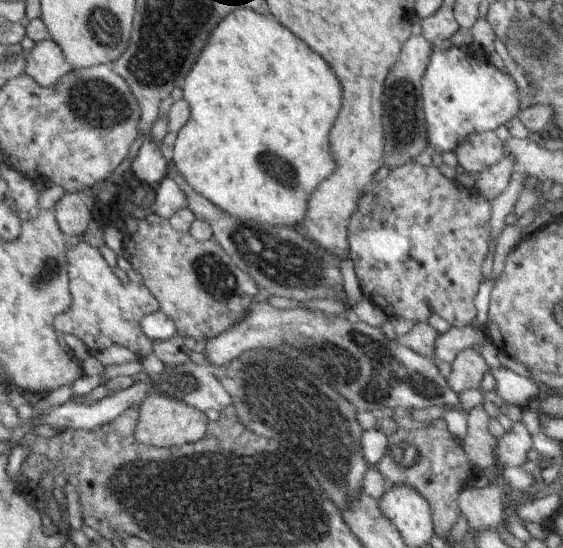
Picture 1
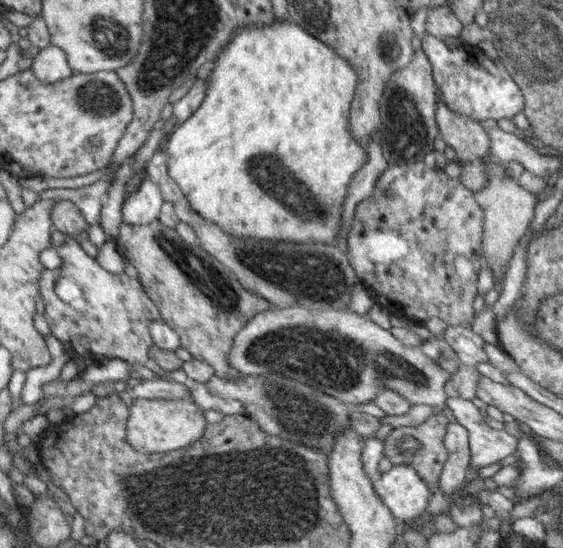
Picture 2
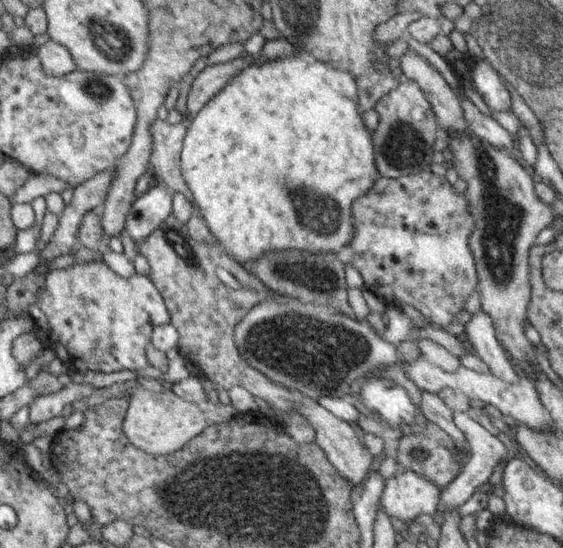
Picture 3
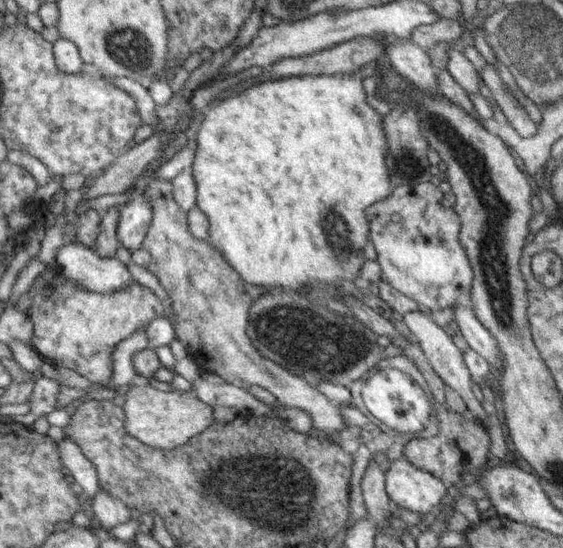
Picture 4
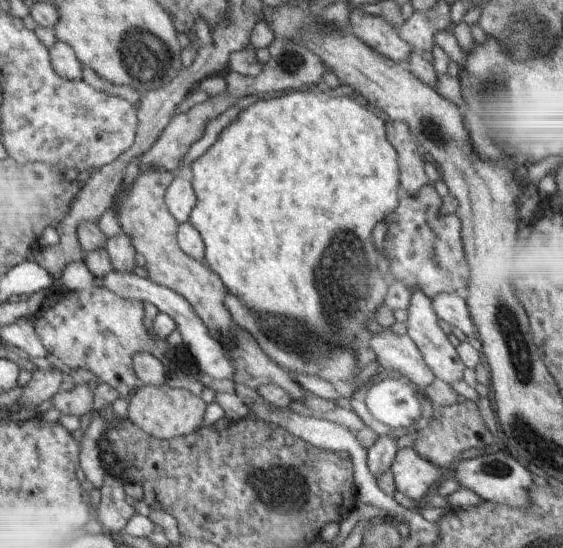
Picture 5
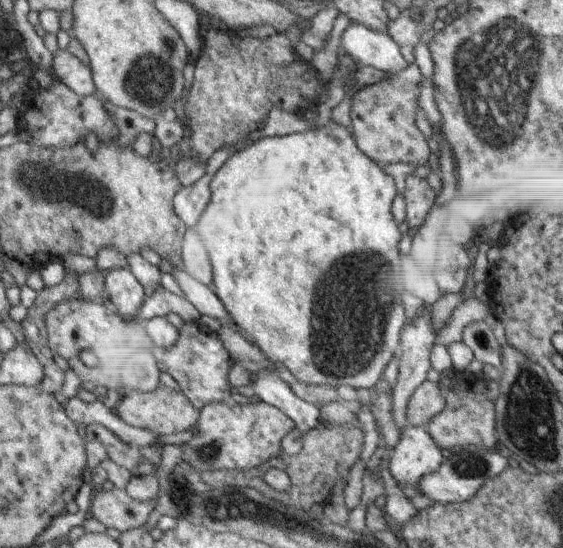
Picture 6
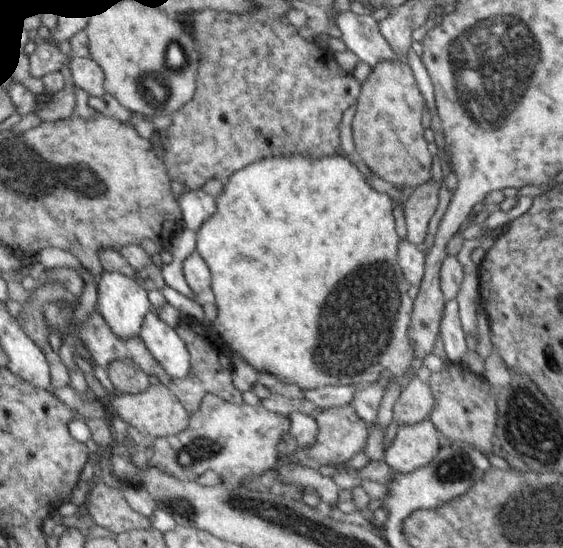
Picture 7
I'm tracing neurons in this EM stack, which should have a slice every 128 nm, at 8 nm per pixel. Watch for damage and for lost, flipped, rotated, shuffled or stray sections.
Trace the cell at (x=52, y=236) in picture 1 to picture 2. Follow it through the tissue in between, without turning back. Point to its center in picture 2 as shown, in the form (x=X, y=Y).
(x=2, y=303)

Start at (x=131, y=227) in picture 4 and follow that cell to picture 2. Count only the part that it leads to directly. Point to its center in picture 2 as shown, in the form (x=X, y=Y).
(x=146, y=205)

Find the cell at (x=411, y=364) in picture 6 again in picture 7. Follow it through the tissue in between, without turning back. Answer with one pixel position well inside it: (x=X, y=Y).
(x=522, y=74)

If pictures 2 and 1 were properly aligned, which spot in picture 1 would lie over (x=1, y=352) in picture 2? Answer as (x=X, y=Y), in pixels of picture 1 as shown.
(x=9, y=362)

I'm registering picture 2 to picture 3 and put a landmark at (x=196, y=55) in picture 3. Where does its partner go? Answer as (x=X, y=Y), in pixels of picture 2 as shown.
(x=206, y=49)

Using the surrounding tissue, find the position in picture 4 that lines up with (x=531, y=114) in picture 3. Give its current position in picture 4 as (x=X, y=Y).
(x=534, y=116)

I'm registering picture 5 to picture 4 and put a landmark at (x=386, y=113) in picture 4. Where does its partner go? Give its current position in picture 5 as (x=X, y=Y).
(x=384, y=111)

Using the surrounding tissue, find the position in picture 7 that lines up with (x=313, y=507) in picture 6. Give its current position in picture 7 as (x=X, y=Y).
(x=305, y=502)

